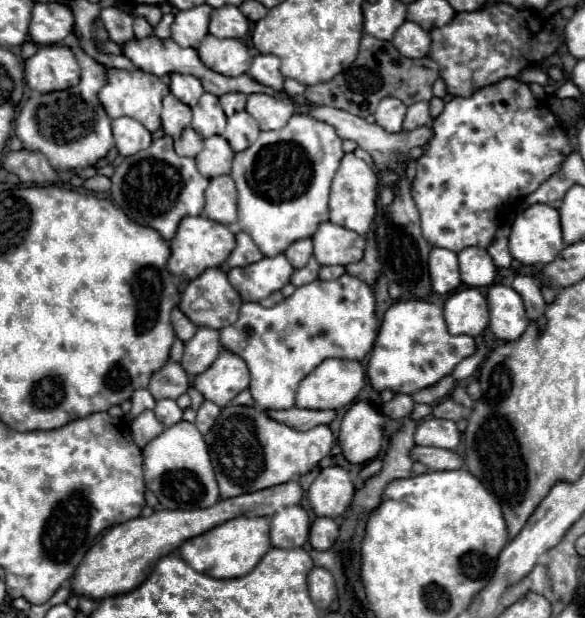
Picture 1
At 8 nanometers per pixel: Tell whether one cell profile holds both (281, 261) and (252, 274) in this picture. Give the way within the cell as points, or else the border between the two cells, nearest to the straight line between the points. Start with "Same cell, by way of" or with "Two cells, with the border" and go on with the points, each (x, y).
Same cell, by way of (265, 280)

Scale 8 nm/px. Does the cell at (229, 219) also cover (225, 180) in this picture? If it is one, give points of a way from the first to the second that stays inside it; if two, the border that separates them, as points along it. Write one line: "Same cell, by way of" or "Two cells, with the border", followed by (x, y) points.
Same cell, by way of (229, 200)

